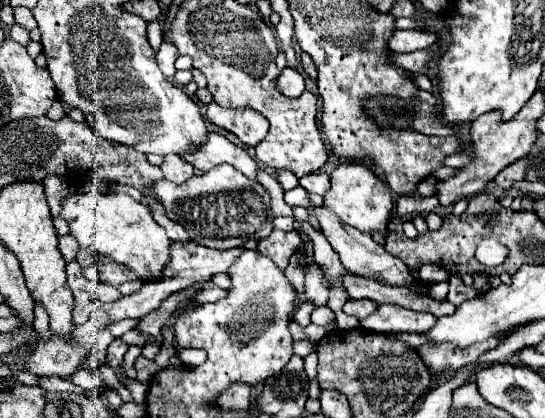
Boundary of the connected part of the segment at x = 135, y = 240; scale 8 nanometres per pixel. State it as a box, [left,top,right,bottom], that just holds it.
[60,191,172,281]

